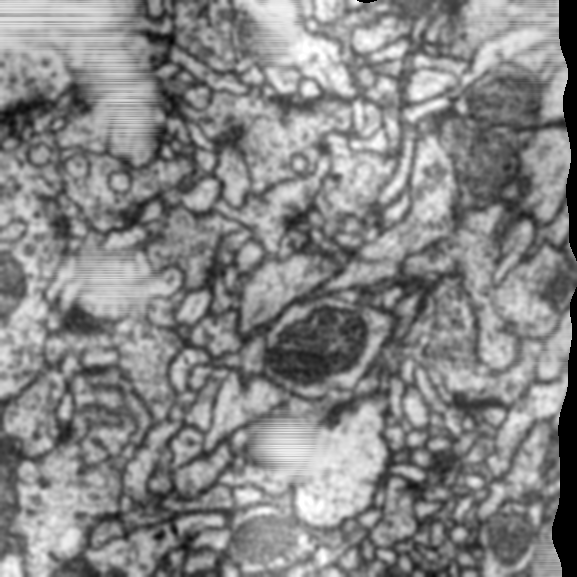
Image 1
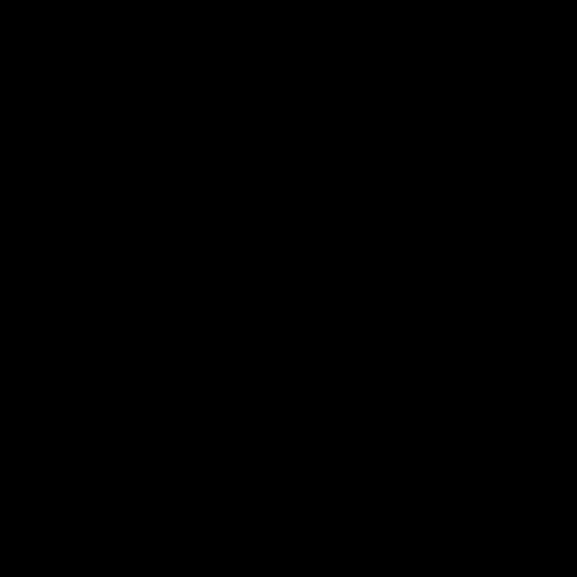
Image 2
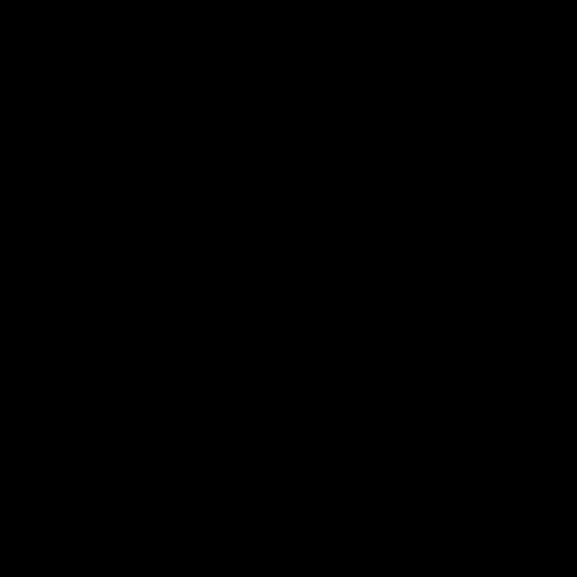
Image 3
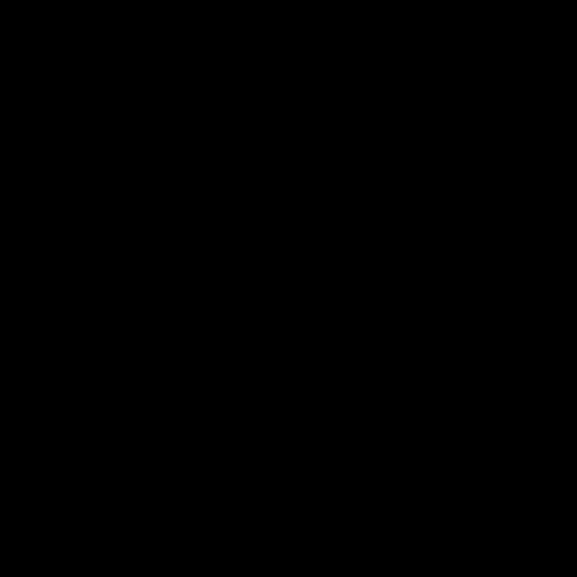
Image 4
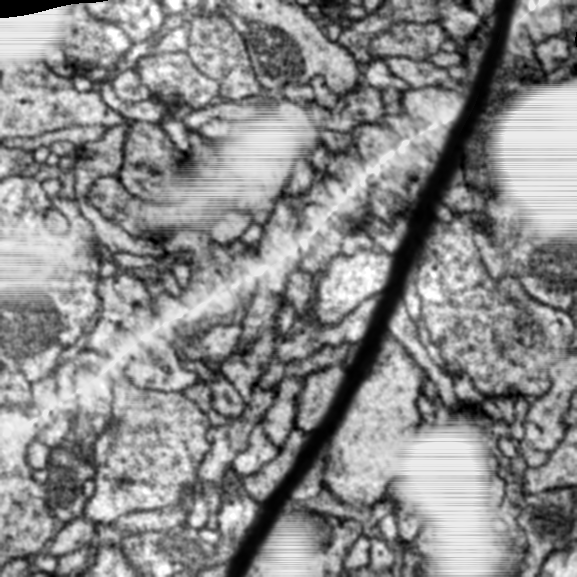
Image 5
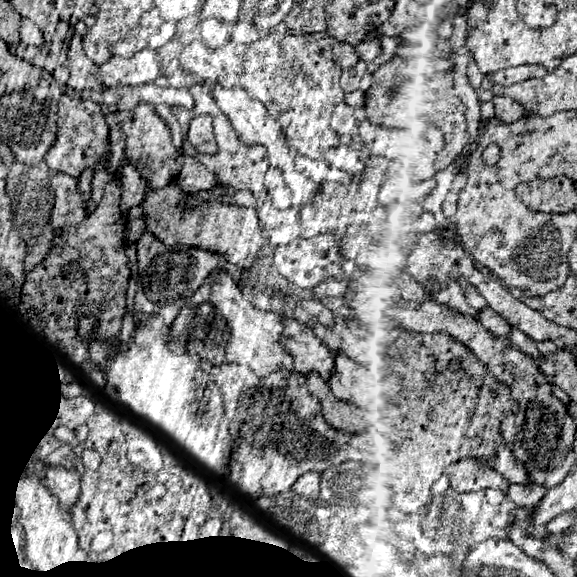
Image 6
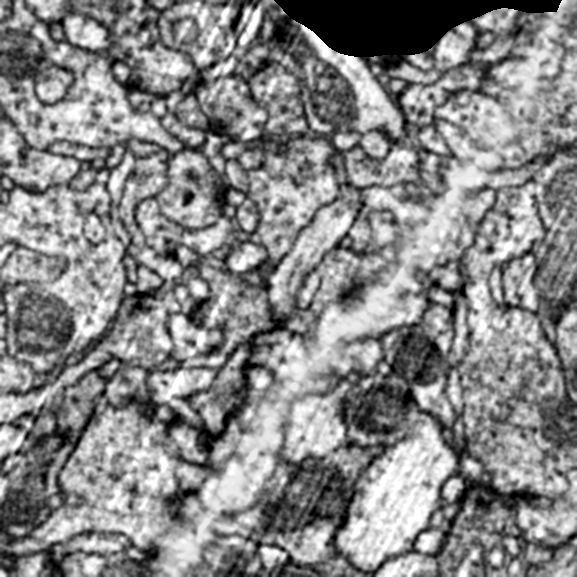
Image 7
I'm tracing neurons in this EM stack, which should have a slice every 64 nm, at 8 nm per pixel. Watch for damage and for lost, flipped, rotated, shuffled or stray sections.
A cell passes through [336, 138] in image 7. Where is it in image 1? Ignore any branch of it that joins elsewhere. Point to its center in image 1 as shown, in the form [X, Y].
[286, 80]

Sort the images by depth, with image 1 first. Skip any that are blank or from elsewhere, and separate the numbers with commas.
1, 5, 7, 6

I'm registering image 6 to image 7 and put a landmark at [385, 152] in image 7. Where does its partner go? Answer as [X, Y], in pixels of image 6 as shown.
[205, 51]

